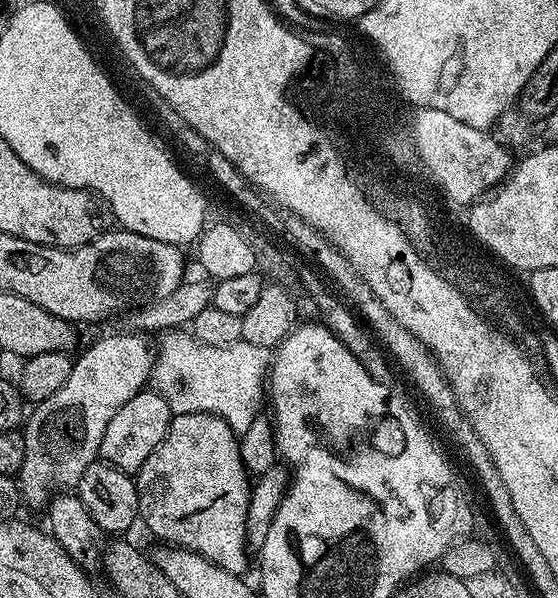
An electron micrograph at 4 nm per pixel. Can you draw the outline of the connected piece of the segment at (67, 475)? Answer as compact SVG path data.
M126 333L97 339L80 358L72 361L69 380L49 400L34 403L35 411L26 415L21 427L25 436L25 460L17 481L22 501L33 509L42 511L56 492L78 487L85 468L99 458L101 436L105 436L109 420L151 382L151 370L155 366L152 343L150 346L142 333Z

